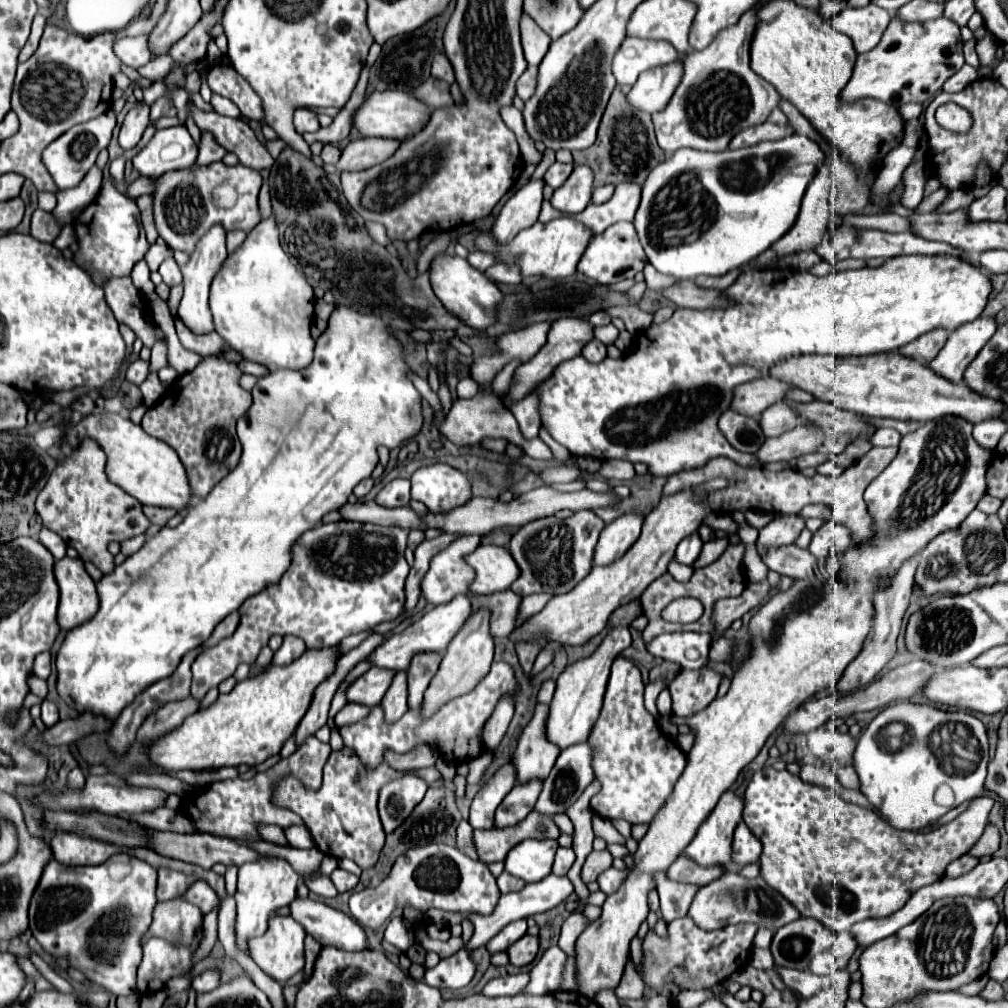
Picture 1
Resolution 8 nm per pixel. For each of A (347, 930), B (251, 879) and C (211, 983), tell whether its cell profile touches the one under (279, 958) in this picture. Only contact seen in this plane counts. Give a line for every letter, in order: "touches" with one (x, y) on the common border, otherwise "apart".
A: touches (299, 923)
B: touches (260, 934)
C: apart

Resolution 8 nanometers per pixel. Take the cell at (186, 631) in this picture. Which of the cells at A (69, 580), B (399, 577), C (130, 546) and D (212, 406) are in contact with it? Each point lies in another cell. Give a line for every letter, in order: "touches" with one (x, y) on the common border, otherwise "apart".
A: touches (94, 614)
B: touches (283, 573)
C: touches (138, 550)
D: touches (240, 452)

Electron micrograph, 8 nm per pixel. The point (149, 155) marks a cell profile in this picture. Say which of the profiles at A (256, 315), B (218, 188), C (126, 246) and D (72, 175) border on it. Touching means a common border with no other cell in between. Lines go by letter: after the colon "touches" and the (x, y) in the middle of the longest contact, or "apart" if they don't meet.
A: apart
B: touches (174, 170)
C: apart
D: apart

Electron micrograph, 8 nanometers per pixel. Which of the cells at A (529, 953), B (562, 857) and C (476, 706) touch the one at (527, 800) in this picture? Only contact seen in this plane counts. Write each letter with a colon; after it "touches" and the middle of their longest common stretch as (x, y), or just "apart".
A: apart
B: apart
C: apart

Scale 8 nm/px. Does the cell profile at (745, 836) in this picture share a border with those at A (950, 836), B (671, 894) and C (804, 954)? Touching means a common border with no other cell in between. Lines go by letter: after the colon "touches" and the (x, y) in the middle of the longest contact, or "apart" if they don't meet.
A: touches (756, 837)
B: apart
C: apart

